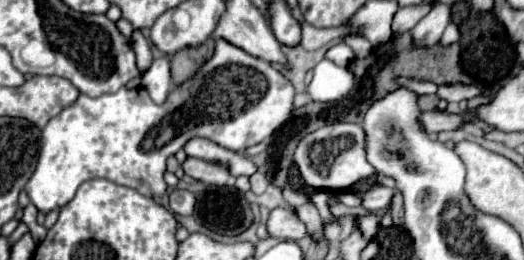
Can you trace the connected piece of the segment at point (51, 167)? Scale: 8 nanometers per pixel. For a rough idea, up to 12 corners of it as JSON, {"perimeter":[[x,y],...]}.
{"perimeter":[[217,40],[169,100],[81,94],[43,128],[25,192],[85,180],[161,196],[203,136],[245,152],[291,118],[293,82]]}

